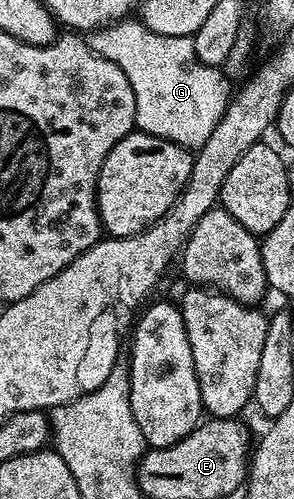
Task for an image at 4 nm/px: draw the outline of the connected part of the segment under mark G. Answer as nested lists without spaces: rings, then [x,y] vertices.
[[[121,21],[98,27],[87,36],[90,49],[114,61],[134,89],[136,127],[174,141],[179,147],[198,149],[208,140],[228,107],[230,90],[224,71],[205,67],[196,57],[196,44],[186,35],[154,33],[143,22]]]

